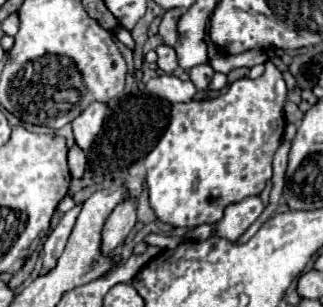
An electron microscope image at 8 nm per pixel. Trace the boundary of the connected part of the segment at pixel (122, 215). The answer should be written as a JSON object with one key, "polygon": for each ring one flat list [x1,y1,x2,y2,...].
{"polygon":[[124,200,122,204,118,204,112,214,108,216,104,230,102,230,102,254,110,254,112,250,116,250,126,236,130,234,130,230,136,224,136,208,132,204,132,200]]}

